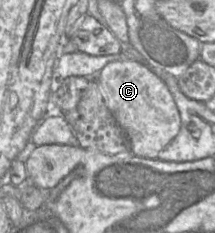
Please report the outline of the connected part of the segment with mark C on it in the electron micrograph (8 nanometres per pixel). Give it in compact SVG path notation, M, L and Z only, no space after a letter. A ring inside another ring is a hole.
M134 60L109 62L97 74L103 100L129 141L129 152L143 158L158 158L159 152L179 133L179 110L167 85Z

